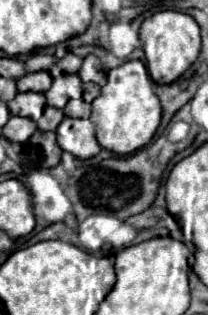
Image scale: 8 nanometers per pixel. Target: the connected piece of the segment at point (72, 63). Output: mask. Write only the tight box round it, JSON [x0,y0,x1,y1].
[58,51,82,73]

